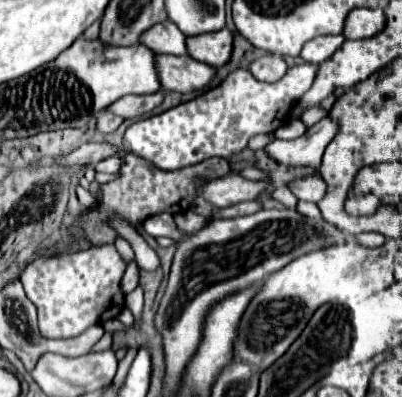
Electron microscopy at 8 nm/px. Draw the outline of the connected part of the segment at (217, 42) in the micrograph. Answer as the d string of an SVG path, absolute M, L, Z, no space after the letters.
M225 27L215 33L205 33L197 37L187 37L189 55L213 67L227 65L233 53L233 33Z

